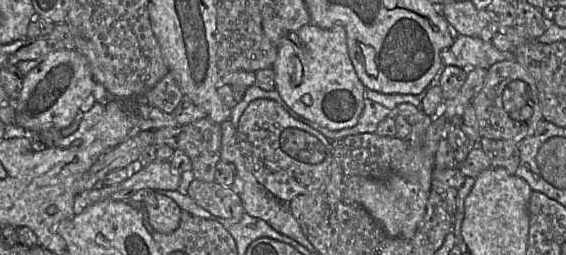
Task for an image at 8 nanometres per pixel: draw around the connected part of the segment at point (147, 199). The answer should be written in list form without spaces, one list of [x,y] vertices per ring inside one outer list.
[[[151,190],[141,196],[142,205],[152,228],[170,234],[180,223],[182,209],[170,197]]]

